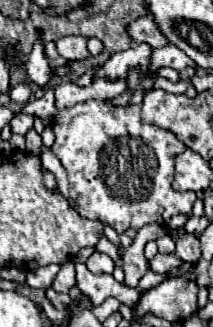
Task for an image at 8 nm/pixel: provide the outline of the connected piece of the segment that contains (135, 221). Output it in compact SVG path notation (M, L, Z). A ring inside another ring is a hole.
M85 101L75 107L61 109L53 119L55 143L51 151L61 161L69 175L69 199L73 209L87 219L99 219L111 225L119 235L133 227L139 231L147 223L157 223L165 227L173 215L191 215L195 193L177 193L171 189L173 183L173 163L175 155L183 153L187 147L179 139L165 139L165 131L155 125L141 123L141 105L113 107L109 101Z

